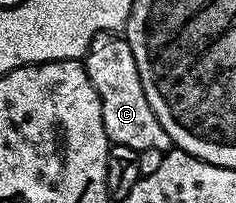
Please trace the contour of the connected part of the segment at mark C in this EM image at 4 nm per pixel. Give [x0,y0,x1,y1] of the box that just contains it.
[83,33,173,153]

